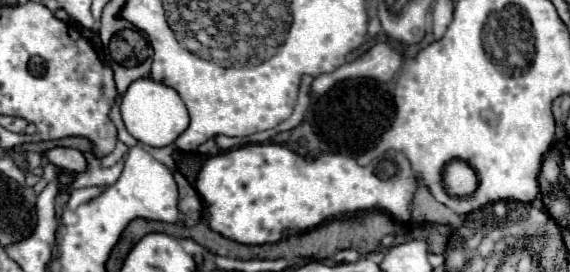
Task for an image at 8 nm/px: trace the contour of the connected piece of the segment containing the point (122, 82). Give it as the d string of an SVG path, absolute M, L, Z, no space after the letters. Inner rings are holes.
M106 51L106 63L108 63L108 67L114 71L116 91L122 95L122 93L128 89L128 85L130 85L132 81L142 79L142 77L148 77L148 71L150 71L150 63L152 63L152 59L144 61L140 67L132 67L132 69L128 69L128 67L122 67L122 65L114 63L114 61L108 57L108 51Z

